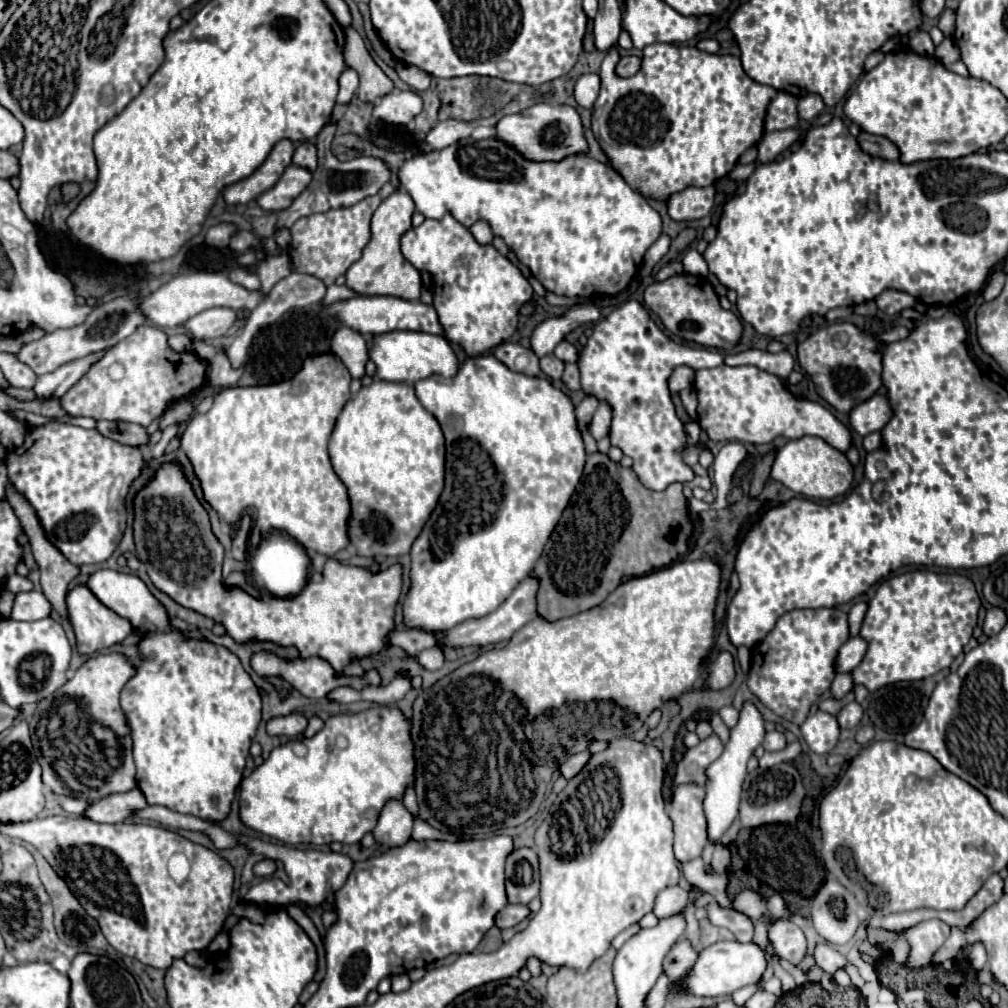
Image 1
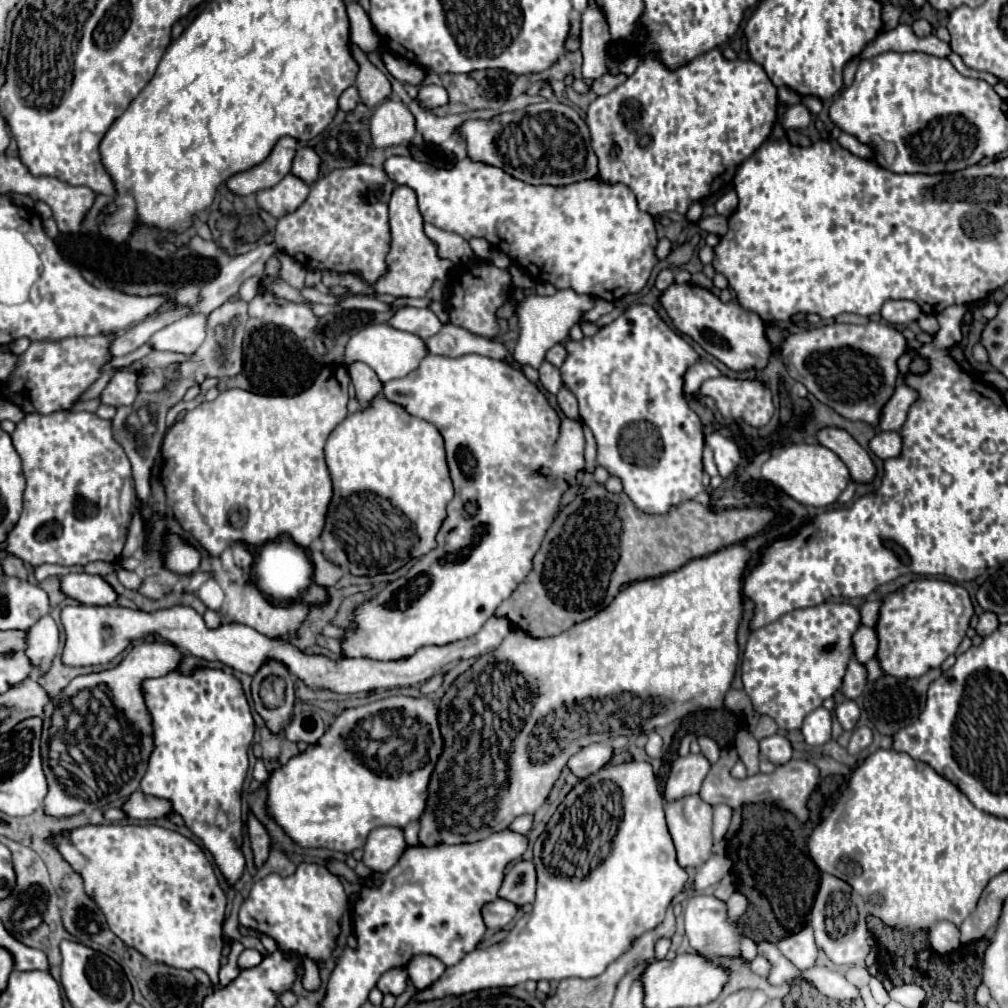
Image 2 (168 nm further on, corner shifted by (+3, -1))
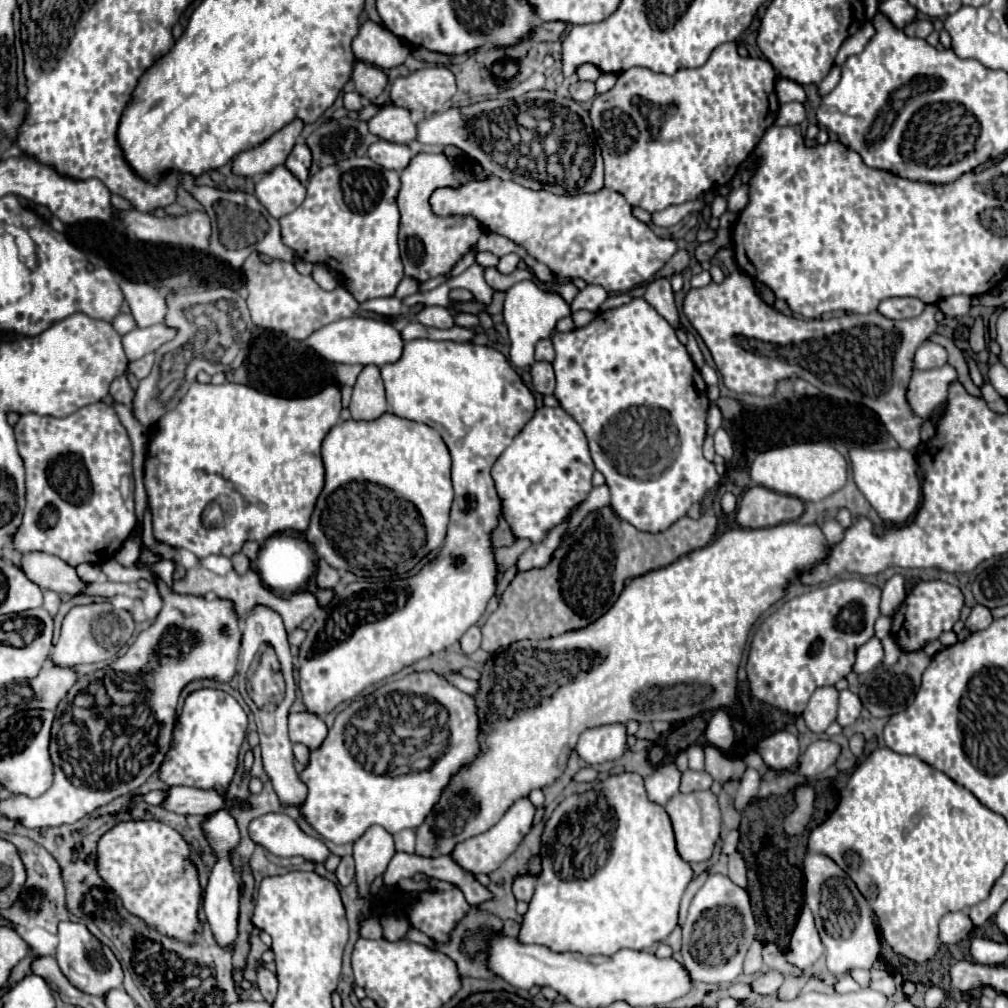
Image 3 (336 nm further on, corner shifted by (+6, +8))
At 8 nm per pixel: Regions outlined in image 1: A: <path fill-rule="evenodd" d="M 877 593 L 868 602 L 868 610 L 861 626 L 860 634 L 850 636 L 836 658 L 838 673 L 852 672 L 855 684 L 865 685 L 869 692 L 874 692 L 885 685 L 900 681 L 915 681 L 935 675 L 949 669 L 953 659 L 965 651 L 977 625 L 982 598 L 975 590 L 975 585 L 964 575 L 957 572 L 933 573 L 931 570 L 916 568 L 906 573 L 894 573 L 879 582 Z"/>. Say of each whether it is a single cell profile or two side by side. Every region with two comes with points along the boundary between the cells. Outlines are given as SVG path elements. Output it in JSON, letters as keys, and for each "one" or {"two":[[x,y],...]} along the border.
{"A":{"two":[[859,636],[866,641],[867,648],[863,653],[863,658],[851,671]]}}

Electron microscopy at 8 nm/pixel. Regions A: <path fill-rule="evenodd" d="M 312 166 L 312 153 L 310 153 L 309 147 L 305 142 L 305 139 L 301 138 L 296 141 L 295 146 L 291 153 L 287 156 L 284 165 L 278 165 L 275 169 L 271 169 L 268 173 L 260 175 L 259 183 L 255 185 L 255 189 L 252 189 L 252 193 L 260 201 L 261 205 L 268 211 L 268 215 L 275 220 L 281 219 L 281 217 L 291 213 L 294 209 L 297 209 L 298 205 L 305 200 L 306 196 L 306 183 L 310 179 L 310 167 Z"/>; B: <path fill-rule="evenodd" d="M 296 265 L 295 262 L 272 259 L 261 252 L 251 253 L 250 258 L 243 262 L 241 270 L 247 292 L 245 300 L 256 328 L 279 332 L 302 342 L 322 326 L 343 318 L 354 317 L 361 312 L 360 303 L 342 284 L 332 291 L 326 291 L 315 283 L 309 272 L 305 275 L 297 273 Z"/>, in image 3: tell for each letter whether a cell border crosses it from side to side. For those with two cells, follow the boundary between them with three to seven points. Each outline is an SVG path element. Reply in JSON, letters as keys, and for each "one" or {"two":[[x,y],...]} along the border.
{"A":{"two":[[284,164],[294,176],[305,186]]},"B":"one"}

